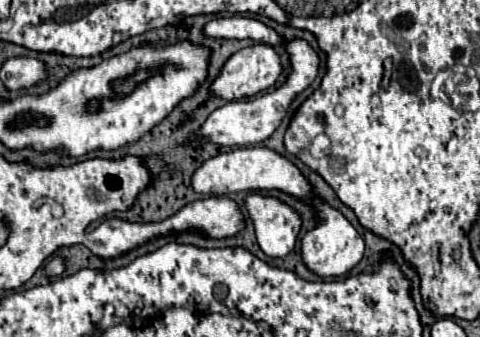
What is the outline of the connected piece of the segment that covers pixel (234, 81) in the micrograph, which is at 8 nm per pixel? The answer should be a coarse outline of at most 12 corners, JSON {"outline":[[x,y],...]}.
{"outline":[[272,45],[234,53],[210,95],[240,101],[276,85],[284,71]]}

